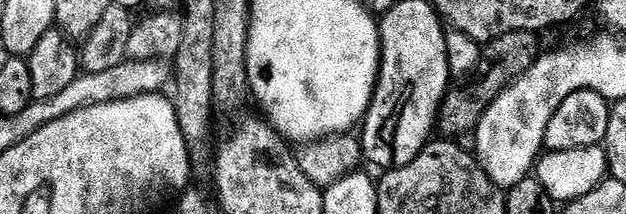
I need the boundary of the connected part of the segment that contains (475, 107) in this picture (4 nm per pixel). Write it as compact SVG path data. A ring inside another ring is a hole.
M517 31L509 35L501 35L496 41L482 50L483 57L487 60L487 70L483 78L476 85L463 83L460 89L452 88L443 101L443 108L439 110L437 129L444 138L459 139L462 133L470 134L479 126L479 120L485 115L500 95L507 90L514 81L519 81L535 66L541 56L539 49L539 33ZM443 132L443 133L442 133Z

